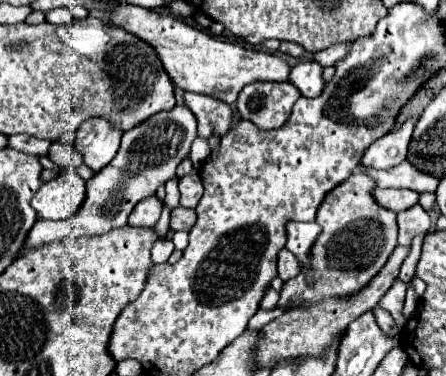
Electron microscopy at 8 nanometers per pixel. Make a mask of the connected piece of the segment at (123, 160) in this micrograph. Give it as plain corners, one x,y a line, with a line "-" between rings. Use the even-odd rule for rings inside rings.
175,105
165,113
155,113
153,117
149,117
149,121
137,125
137,129
123,133
121,147
113,157
113,161
87,181
87,199
85,205
81,205
81,213
77,213
77,217
69,221
37,219
19,257
23,257
23,253
27,253
29,249
35,249
43,243
59,241
63,237
101,235
125,227
133,207
139,201
151,197
165,181
175,177
175,169
189,155
189,147
195,137
197,137
197,121
191,113
179,115
179,105

